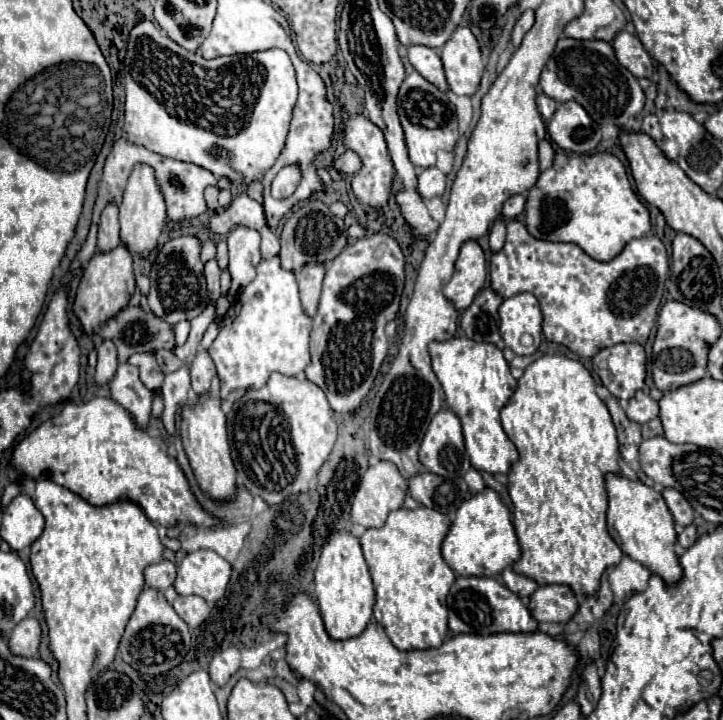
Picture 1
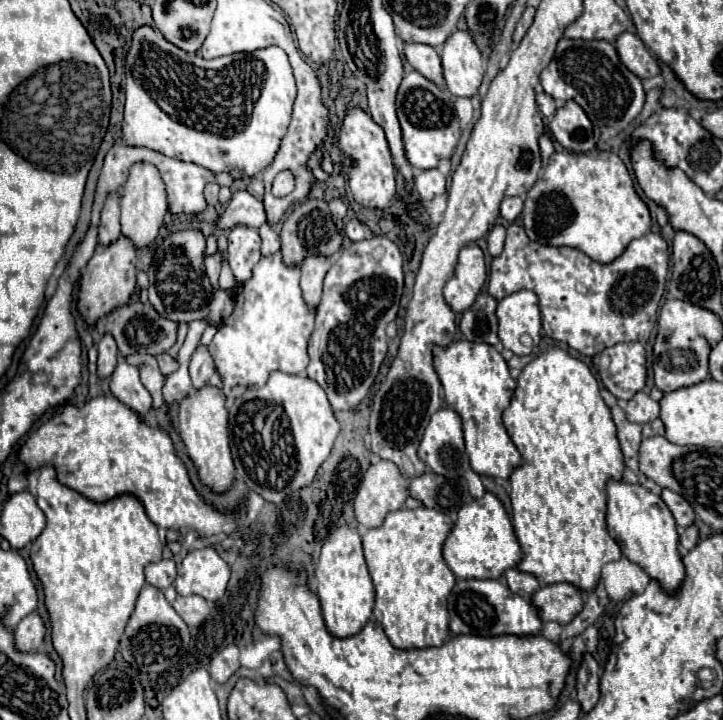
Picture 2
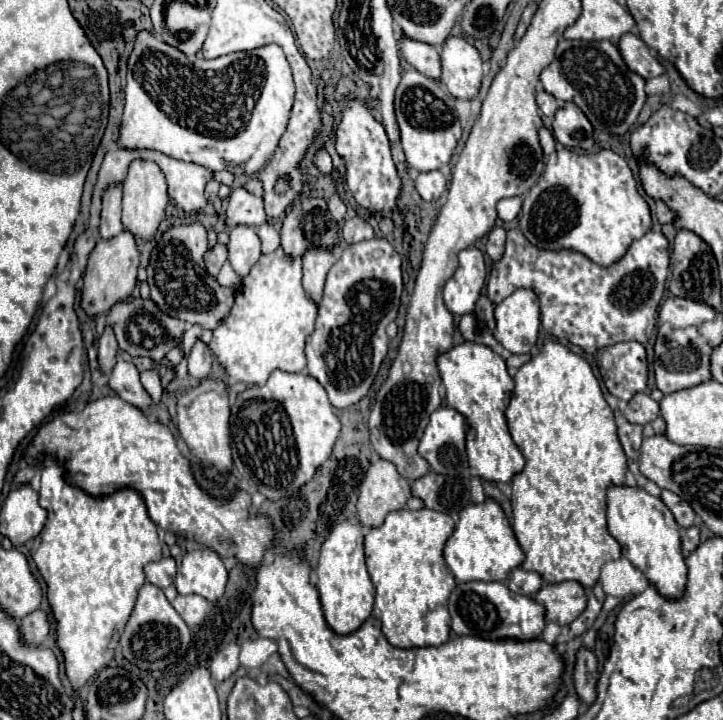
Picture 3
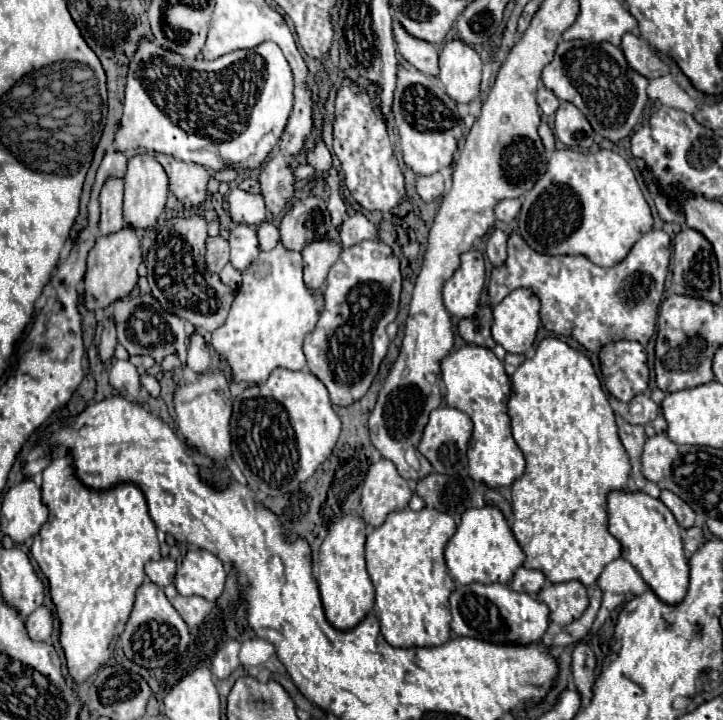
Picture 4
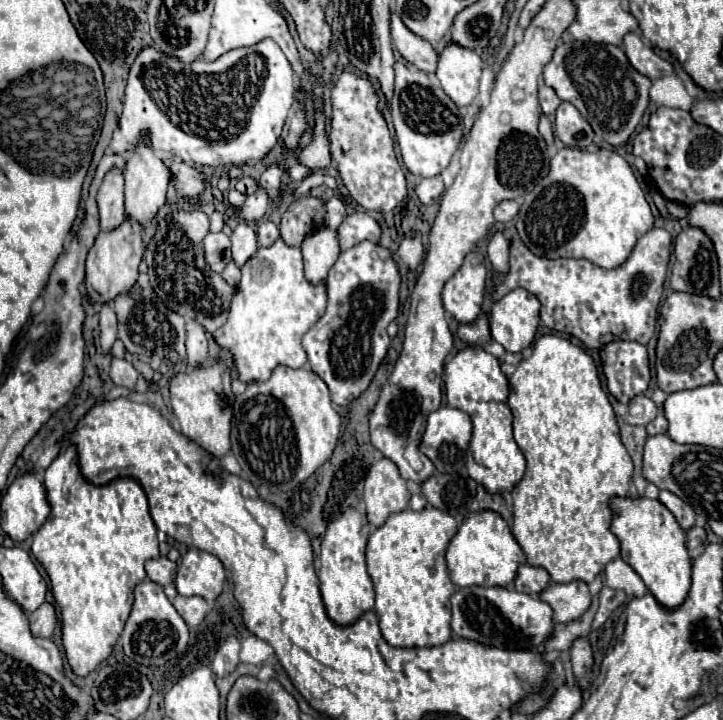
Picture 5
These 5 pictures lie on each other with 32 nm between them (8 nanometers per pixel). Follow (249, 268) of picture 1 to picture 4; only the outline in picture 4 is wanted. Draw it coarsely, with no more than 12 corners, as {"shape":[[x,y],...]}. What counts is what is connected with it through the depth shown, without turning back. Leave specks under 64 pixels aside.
{"shape":[[238,224],[230,231],[230,262],[236,270],[258,256],[256,228]]}

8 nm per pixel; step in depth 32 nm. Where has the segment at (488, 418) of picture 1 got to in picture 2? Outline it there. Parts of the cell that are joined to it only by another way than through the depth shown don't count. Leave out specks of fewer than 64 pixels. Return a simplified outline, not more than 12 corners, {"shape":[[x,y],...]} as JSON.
{"shape":[[490,344],[434,346],[470,466],[510,478],[522,456],[502,410],[516,380]]}

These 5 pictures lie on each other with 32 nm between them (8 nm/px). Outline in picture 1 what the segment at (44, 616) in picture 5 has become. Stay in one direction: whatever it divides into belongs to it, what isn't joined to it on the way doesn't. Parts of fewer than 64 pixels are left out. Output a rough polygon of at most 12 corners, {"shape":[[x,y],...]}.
{"shape":[[24,618],[10,634],[18,656],[38,656],[40,622]]}

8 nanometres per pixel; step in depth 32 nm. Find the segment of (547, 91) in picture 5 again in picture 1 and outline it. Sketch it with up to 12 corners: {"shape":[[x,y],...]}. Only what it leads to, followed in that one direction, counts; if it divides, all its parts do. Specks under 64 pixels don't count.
{"shape":[[546,94],[536,96],[538,112],[550,120],[556,110],[556,102]]}

